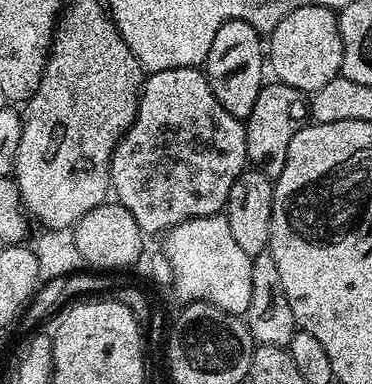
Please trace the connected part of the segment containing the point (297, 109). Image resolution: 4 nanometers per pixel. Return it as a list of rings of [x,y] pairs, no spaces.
[[[276,80],[270,83],[270,86],[269,83],[262,85],[255,100],[255,108],[251,108],[251,116],[244,119],[244,123],[247,159],[252,169],[275,180],[283,172],[283,164],[287,164],[287,148],[291,144],[291,136],[295,136],[295,132],[306,125],[310,113],[309,103],[302,91]]]

